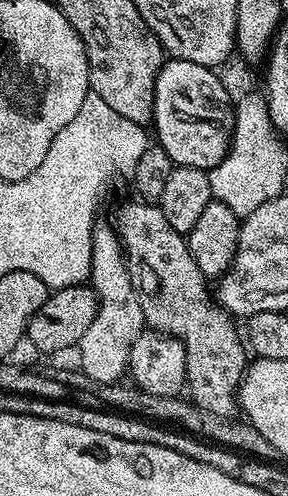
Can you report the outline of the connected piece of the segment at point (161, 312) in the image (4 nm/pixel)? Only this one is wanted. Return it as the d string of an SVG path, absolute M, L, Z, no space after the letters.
M152 201L135 202L121 205L114 226L116 234L120 236L120 243L124 246L130 281L134 285L134 293L138 297L145 324L153 331L173 335L186 349L186 391L192 402L215 415L235 416L238 411L240 382L243 381L250 362L245 340L241 332L240 335L236 332L237 320L220 306L210 287L208 291L209 280L202 273L202 269L198 269L198 261L194 261L190 253L187 238L170 225L163 209Z

